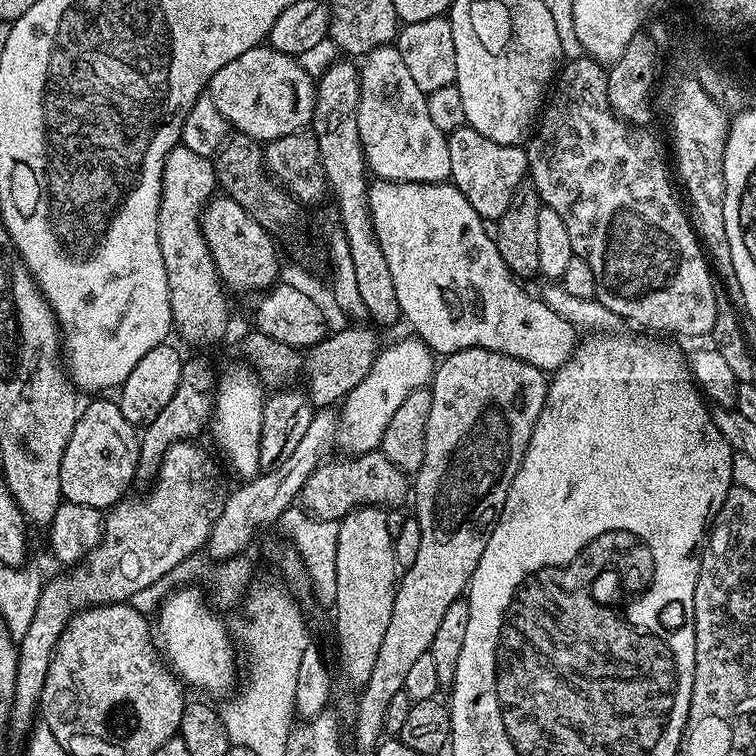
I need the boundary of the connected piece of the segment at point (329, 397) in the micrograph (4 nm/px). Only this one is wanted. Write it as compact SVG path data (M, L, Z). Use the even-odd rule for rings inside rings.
M364 322L349 323L349 328L328 334L323 341L307 349L304 356L304 384L306 395L316 408L336 406L345 396L370 374L370 366L376 361L378 343L373 329Z

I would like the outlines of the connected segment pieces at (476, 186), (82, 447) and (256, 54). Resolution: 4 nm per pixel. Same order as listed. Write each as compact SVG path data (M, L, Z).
M467 126L447 133L447 137L448 149L450 150L451 183L455 184L458 190L462 190L462 194L466 194L466 202L470 202L470 206L474 206L474 210L478 210L478 214L484 221L495 222L499 220L502 214L506 214L516 189L525 183L528 171L527 151L520 144L490 142L490 138L478 134L478 130Z
M108 398L89 399L92 401L85 408L83 405L82 411L76 417L76 425L70 434L70 440L66 442L60 462L60 494L67 503L108 510L126 496L132 479L137 479L140 466L140 436L134 425L122 414L119 403L115 399L104 399Z
M268 44L252 47L232 62L226 63L211 76L206 90L214 106L227 118L229 125L241 135L249 136L257 142L269 142L305 129L311 123L316 101L313 75L307 73L295 57L280 53Z

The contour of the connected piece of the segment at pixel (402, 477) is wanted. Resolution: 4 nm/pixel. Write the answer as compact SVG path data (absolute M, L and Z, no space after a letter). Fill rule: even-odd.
M379 450L364 452L360 456L349 455L347 458L340 459L344 460L325 459L306 478L298 497L299 503L305 512L317 516L320 520L335 520L339 522L357 506L400 506L400 503L404 500L404 495L407 492L409 495L409 477L398 466L394 466L394 462L390 462L383 452Z

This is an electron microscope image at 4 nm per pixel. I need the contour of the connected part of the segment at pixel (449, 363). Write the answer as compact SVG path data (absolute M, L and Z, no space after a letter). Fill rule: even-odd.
M467 348L466 350L447 353L441 360L444 361L441 364L439 361L435 365L430 385L432 401L430 402L430 416L426 418L422 466L414 473L414 496L416 492L414 515L418 522L418 530L422 530L422 546L418 546L418 555L414 557L414 566L403 569L402 575L399 577L396 593L394 594L394 610L390 614L390 626L386 626L386 638L382 638L382 647L379 648L378 658L374 662L374 674L370 674L370 682L366 682L366 686L359 693L360 705L356 708L356 744L362 751L368 753L371 753L376 745L381 743L382 737L385 735L386 706L394 699L394 694L404 691L406 674L409 672L410 666L415 660L422 658L422 654L426 654L429 648L432 647L434 633L438 630L439 623L442 622L442 614L446 614L446 606L450 606L450 602L461 599L465 595L468 583L471 582L474 570L478 566L478 558L484 549L485 539L506 502L510 482L514 482L514 474L526 454L532 431L538 422L538 414L542 403L542 374L534 366L530 366L518 358L498 354L494 350L486 350L485 348Z

